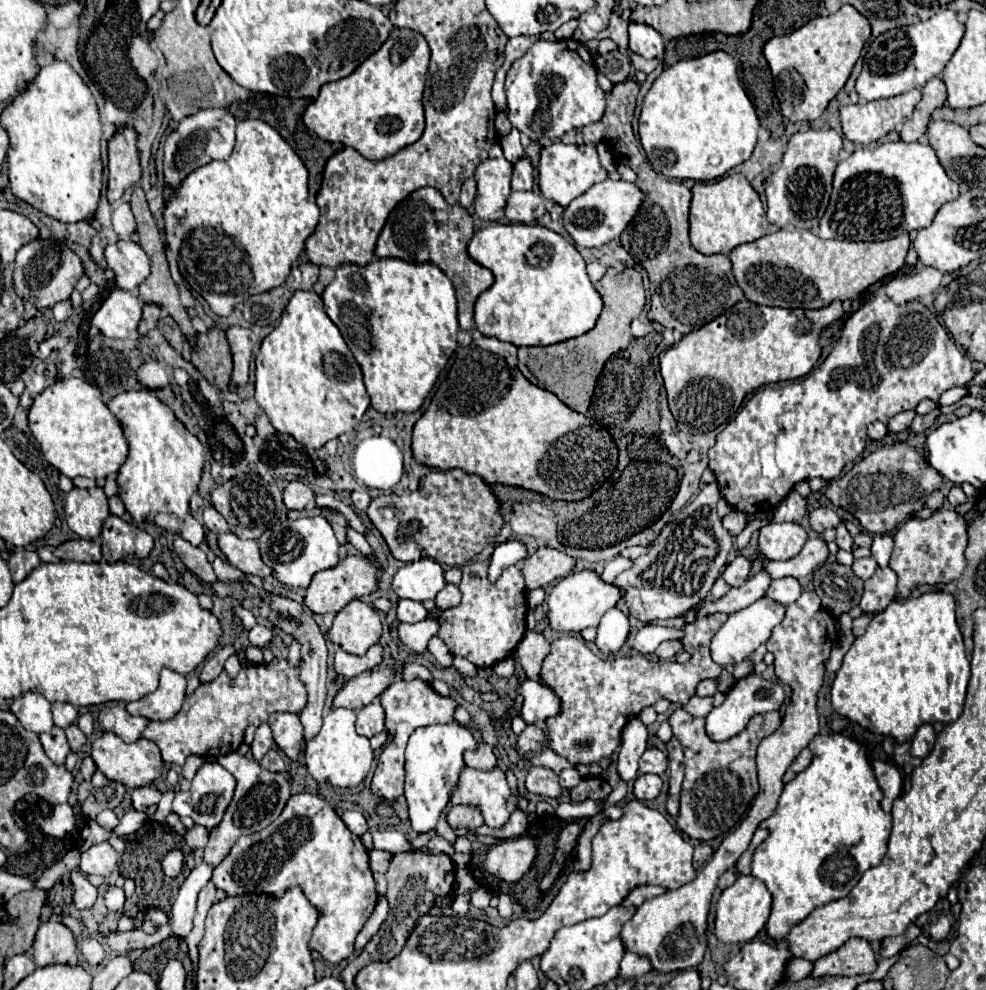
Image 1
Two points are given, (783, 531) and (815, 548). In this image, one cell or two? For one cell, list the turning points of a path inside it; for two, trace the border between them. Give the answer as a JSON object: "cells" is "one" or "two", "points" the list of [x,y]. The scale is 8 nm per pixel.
{"cells":"two","points":[[766,561],[785,561],[795,558],[801,552],[810,536]]}

